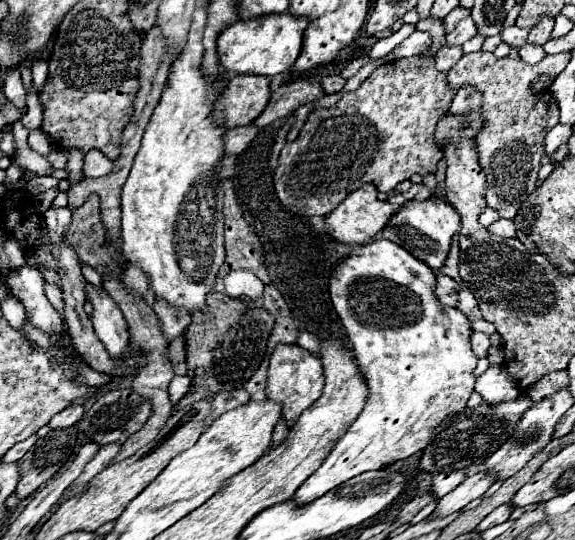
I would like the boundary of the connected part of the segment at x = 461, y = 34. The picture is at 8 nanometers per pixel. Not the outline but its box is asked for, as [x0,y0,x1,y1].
[447,16,477,46]

